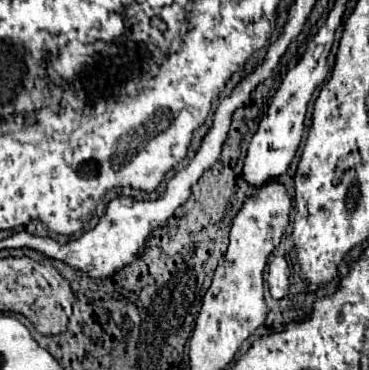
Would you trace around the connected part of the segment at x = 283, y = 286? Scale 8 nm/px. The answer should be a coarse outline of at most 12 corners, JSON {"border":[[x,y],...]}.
{"border":[[283,257],[267,267],[273,299],[283,299],[291,285],[291,267]]}

